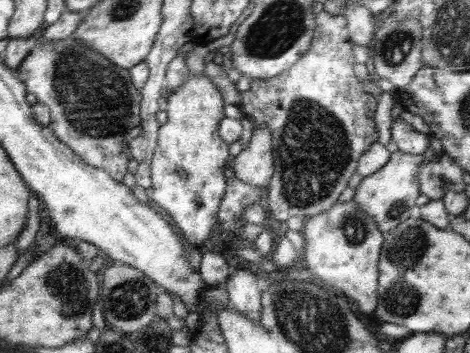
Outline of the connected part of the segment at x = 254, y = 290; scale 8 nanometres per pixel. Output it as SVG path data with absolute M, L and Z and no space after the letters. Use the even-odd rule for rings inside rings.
M236 268L225 282L230 295L232 308L242 311L244 318L258 322L262 310L260 274L254 274L247 268Z

